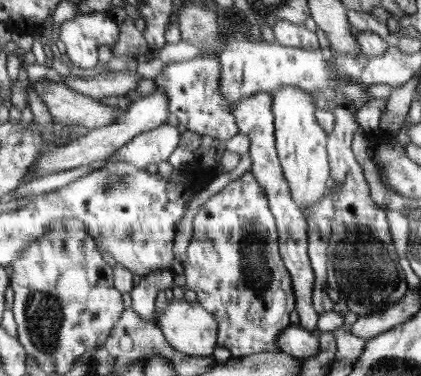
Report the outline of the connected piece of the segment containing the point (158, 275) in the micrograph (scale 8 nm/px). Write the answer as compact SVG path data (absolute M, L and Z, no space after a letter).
M174 260L174 268L171 270L155 270L146 274L139 284L134 285L130 292L131 306L143 320L157 324L153 317L157 295L161 290L174 286L173 278L176 274L183 274L183 265L178 260Z

